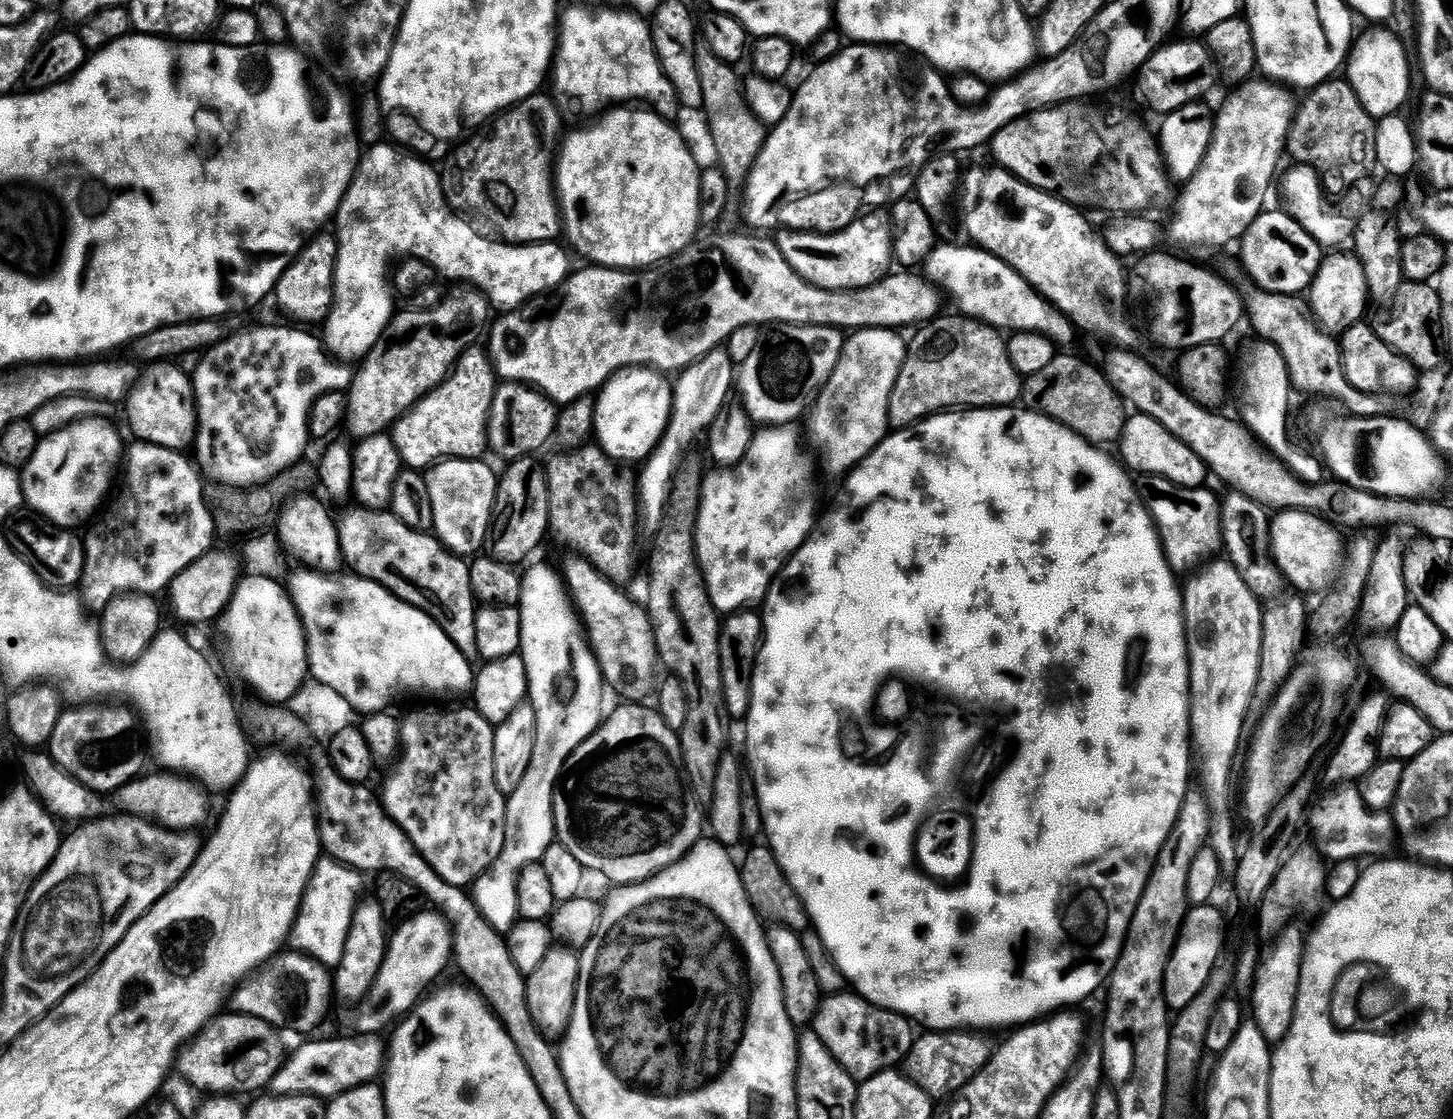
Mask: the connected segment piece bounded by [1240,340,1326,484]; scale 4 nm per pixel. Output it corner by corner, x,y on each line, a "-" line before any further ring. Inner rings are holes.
1260,340
1258,346
1254,346
1252,350
1252,358
1250,358
1250,366
1248,366
1248,374
1246,374
1246,385
1250,384
1250,392
1260,398
1260,400
1254,400
1251,403
1241,403
1242,418
1241,421
1245,424
1245,427
1251,432
1251,430
1273,451
1270,451
1284,466
1297,478
1307,484
1321,484
1325,481
1326,470
1321,462
1321,459
1317,455
1310,455
1301,450
1290,441
1288,434
1288,410
1290,408
1290,394
1292,395
1291,380
1288,374
1288,367
1285,364
1285,359
1282,358
1282,354
1276,354
1272,350
1273,343
1269,346
1260,346

